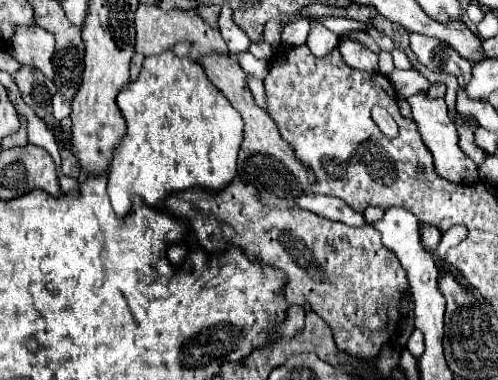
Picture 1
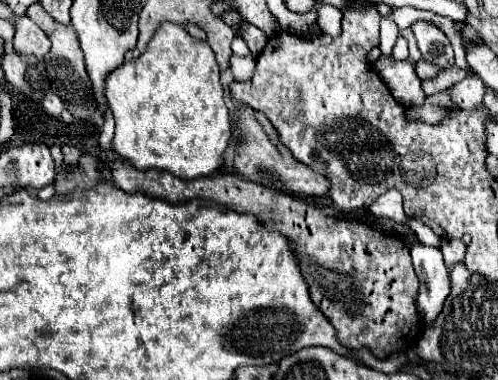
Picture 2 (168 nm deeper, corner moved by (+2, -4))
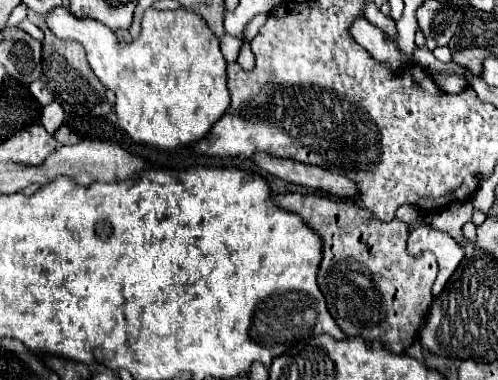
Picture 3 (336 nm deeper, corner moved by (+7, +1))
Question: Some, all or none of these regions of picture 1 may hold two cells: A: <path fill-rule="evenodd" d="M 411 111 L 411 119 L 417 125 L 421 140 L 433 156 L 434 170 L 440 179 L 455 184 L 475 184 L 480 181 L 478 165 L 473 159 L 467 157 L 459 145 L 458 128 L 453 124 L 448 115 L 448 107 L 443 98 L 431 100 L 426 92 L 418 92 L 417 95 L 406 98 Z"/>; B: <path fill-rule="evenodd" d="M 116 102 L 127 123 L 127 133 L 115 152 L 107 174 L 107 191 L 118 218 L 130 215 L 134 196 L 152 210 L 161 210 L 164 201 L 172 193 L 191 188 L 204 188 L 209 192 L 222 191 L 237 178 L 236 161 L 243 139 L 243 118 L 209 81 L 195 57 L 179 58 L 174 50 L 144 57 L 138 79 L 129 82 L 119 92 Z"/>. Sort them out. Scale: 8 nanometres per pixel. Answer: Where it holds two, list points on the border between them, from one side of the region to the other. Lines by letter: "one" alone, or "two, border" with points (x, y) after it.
A: one
B: one

